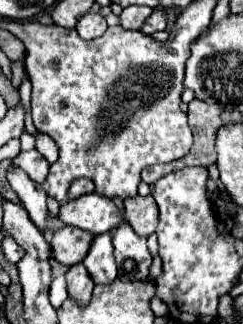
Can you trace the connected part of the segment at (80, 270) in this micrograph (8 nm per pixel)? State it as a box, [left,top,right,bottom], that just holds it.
[66,263,94,305]

